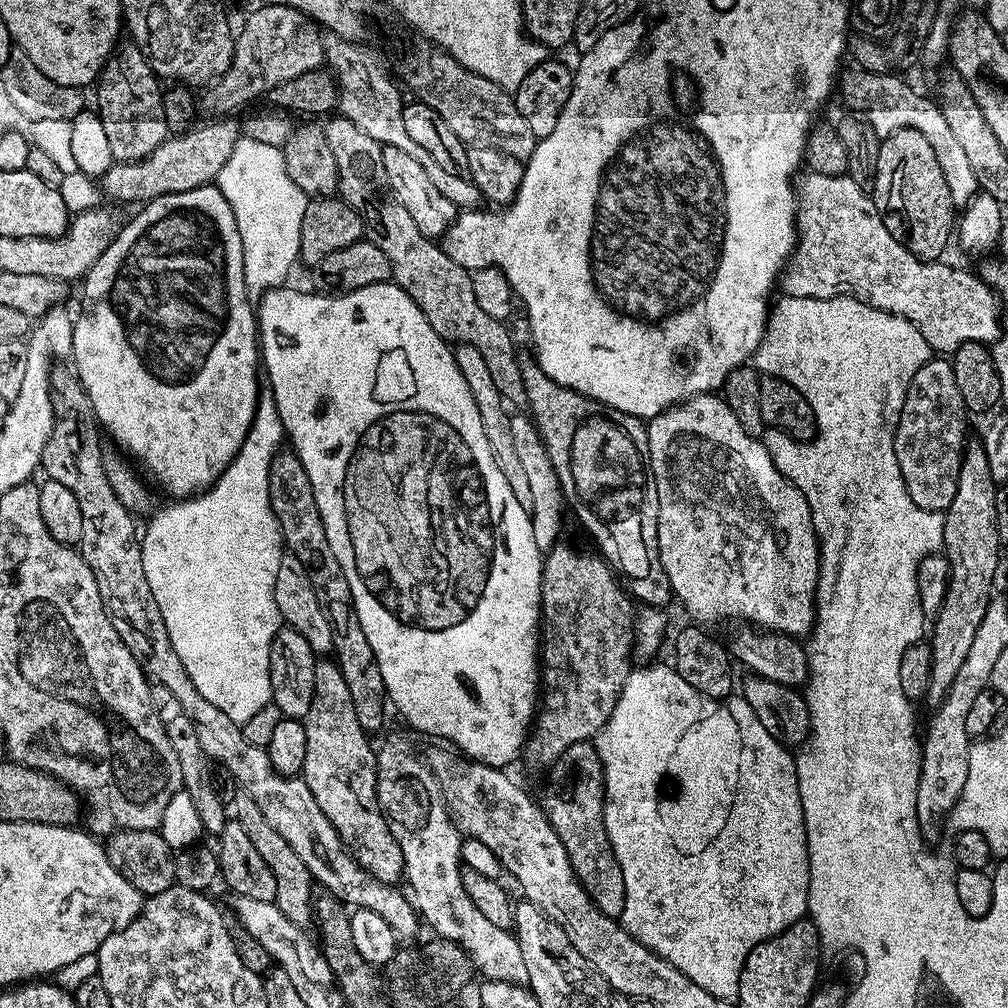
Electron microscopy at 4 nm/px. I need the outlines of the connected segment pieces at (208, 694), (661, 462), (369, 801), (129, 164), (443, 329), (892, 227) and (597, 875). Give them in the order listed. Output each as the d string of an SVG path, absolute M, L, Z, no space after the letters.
M261 387L254 422L246 434L246 442L242 442L242 446L234 458L234 462L230 462L230 466L226 466L226 470L214 481L211 488L191 498L172 502L169 508L162 509L160 513L157 511L151 517L153 520L145 528L143 525L142 528L140 549L142 550L142 566L146 570L146 582L150 582L150 594L154 594L154 602L158 602L158 610L162 610L162 618L166 622L166 630L170 634L170 642L174 646L174 654L178 654L178 658L182 658L182 666L186 666L186 674L190 674L190 682L194 682L198 694L202 694L202 698L206 698L206 702L214 702L214 706L218 706L218 710L222 710L222 714L234 718L234 722L241 726L250 722L250 718L254 718L254 714L258 714L258 710L262 710L262 706L272 703L270 646L274 642L276 631L282 626L278 602L274 598L274 578L278 578L282 537L276 515L270 506L270 466L276 453L281 451L285 440L282 418L278 418L278 402L274 402L271 388Z
M709 394L706 396L695 396L689 400L685 400L676 405L675 408L668 408L662 414L653 416L651 420L647 421L646 427L648 429L648 453L650 454L650 466L654 474L654 482L658 486L658 554L660 561L664 567L664 573L668 576L668 586L672 590L672 595L677 601L681 600L684 603L684 608L693 616L693 621L699 622L704 626L712 626L708 624L716 624L719 620L740 620L736 622L747 622L749 625L755 626L761 630L770 632L780 632L783 636L790 636L793 638L804 638L811 633L813 623L816 618L816 587L818 586L818 574L820 573L820 542L816 538L816 531L814 530L814 522L812 521L812 511L806 502L806 498L798 490L798 486L791 484L785 476L780 473L778 466L774 466L774 462L770 458L770 454L766 450L763 439L754 439L746 436L745 431L742 430L741 423L735 418L731 412L730 406L719 395Z
M317 659L314 666L314 698L310 698L310 710L302 721L306 730L306 762L302 779L310 786L310 794L318 798L318 806L326 818L338 830L344 847L374 878L387 884L396 884L404 876L404 859L402 846L390 832L388 819L380 811L378 794L376 793L376 752L370 741L369 733L358 722L358 714L354 710L354 698L350 698L350 689L346 686L346 678L342 678L342 670L335 659Z
M216 118L213 120L216 120L213 124L204 124L201 128L192 126L187 132L169 135L168 139L162 142L162 146L158 146L158 150L154 150L146 158L114 162L110 166L110 170L106 170L106 174L99 177L98 187L101 193L107 199L109 196L110 199L121 200L124 204L140 206L159 196L178 194L186 190L201 188L204 184L212 184L217 174L222 170L222 166L226 164L226 158L230 158L234 146L242 139L241 125L235 124L232 118Z
M341 114L333 115L328 119L323 121L322 127L326 134L326 142L334 154L334 162L338 162L338 195L362 218L364 235L368 241L378 246L378 250L382 250L386 258L390 258L392 280L414 301L418 310L426 314L426 322L434 326L434 330L442 339L456 344L469 344L477 348L482 358L486 358L486 366L490 369L490 375L494 377L494 386L498 386L498 394L505 402L509 405L527 405L528 399L526 386L522 382L520 356L518 351L516 352L516 344L512 341L511 334L508 333L509 325L498 318L490 318L490 314L486 314L486 310L478 306L478 298L474 298L472 272L458 266L458 262L454 262L454 258L447 256L435 239L422 234L414 218L410 218L406 206L398 202L386 178L386 169L382 163L382 145Z
M900 128L881 139L876 181L872 183L870 195L886 230L910 254L919 260L939 261L943 257L940 255L947 250L948 239L954 236L958 208L950 198L950 186L946 186L934 146L916 128Z
M583 740L570 746L551 764L550 772L552 772L552 781L544 792L544 800L542 799L544 814L552 823L558 838L562 838L572 869L575 870L580 884L588 891L588 896L600 907L601 912L613 918L619 918L626 902L626 886L604 825L604 767L596 753L595 743Z

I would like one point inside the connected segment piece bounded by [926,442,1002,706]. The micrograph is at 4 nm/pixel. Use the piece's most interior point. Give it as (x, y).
(972, 544)

